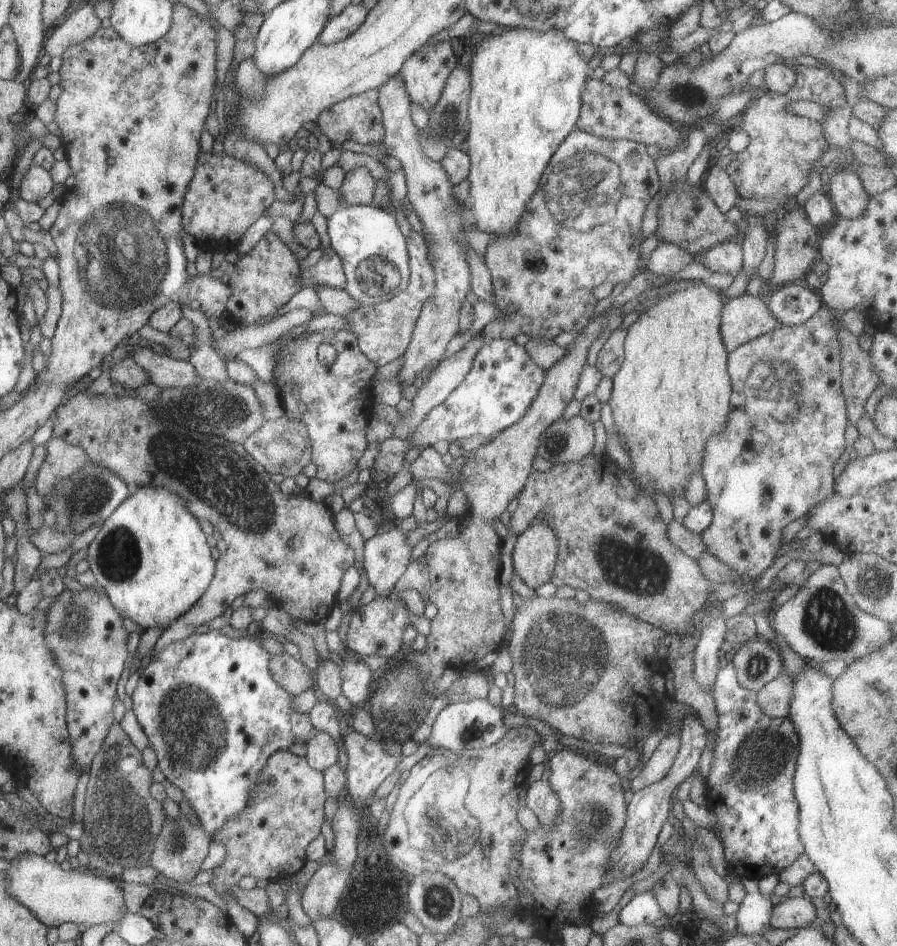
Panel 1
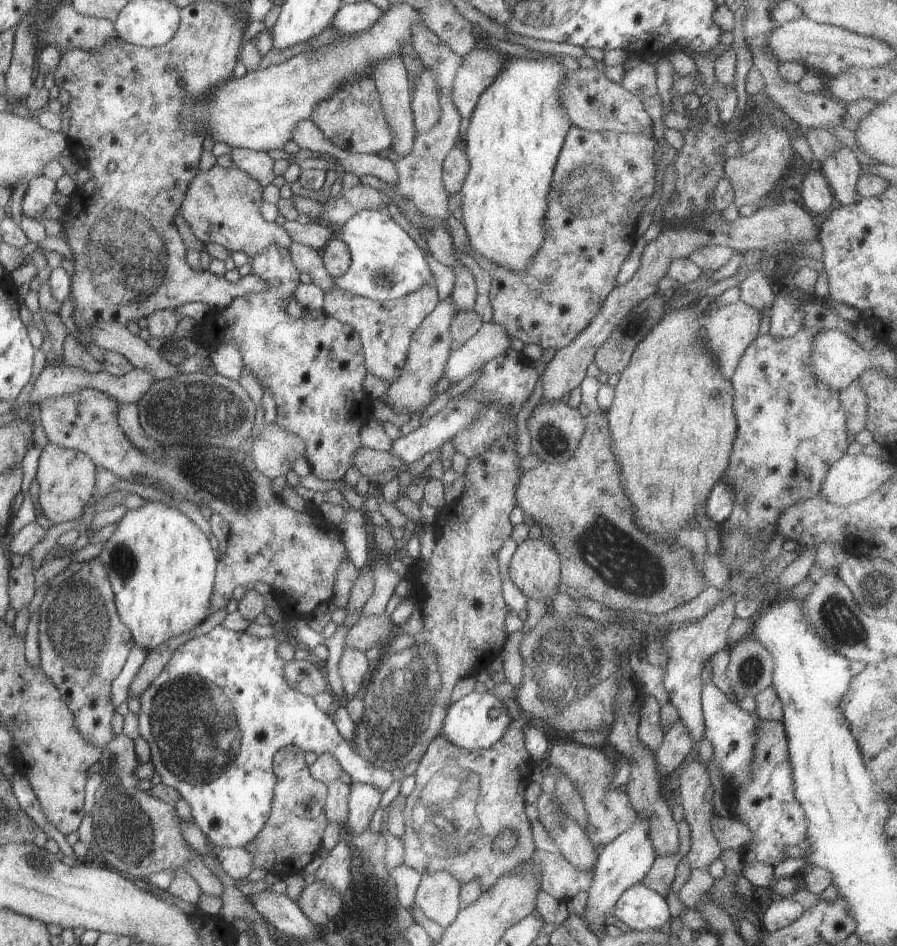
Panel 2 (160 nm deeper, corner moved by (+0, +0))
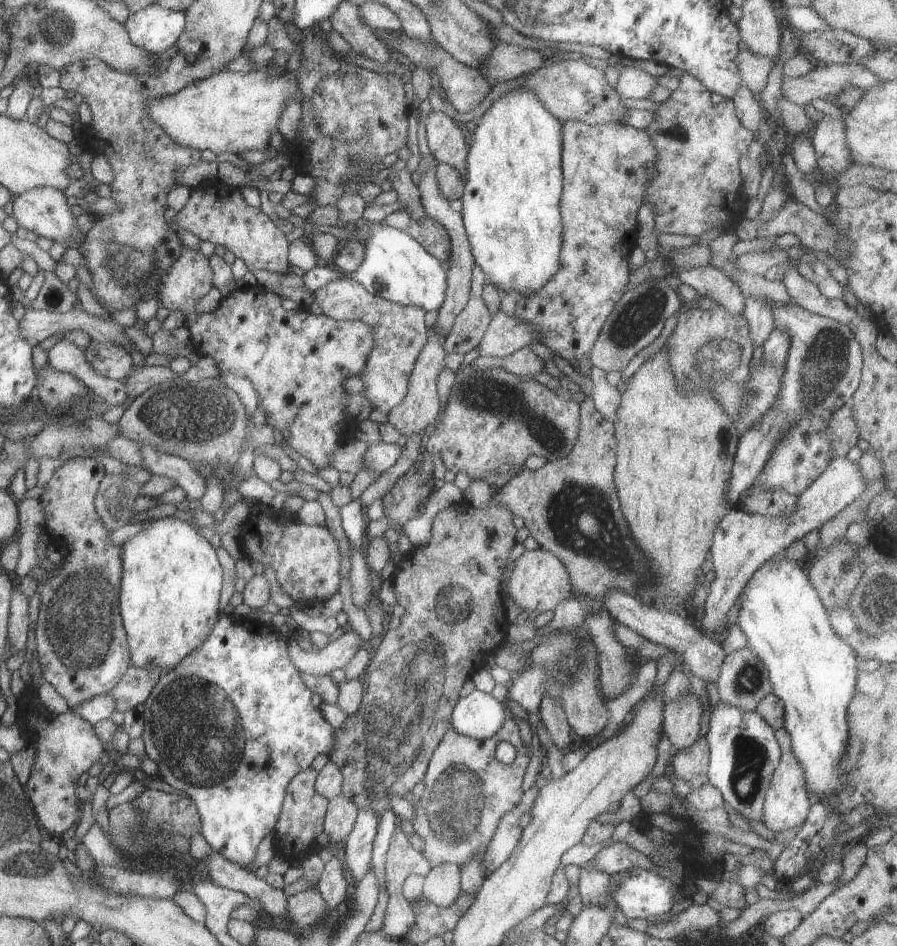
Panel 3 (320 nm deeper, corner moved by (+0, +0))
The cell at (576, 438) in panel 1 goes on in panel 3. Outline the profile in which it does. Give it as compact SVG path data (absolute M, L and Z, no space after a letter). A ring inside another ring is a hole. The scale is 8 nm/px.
M468 365L462 370L458 370L456 373L456 382L450 392L448 398L448 407L444 406L442 414L440 417L440 422L437 423L436 428L432 430L431 436L426 438L426 453L434 456L440 456L444 466L450 472L458 474L458 472L464 472L468 474L470 480L484 481L484 474L492 474L492 472L497 471L500 473L511 472L513 458L518 458L518 462L522 462L522 458L526 458L526 454L542 456L547 462L560 460L560 458L566 458L566 456L574 448L576 440L578 440L578 432L580 432L580 412L581 407L578 402L574 400L566 400L566 398L561 398L557 396L554 391L549 390L546 386L540 384L534 379L520 377L512 375L502 368L491 368L490 370L474 370L472 366Z

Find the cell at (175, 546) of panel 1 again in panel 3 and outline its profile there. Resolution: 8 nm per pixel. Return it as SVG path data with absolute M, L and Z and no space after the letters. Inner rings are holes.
M166 516L158 520L150 520L148 528L136 533L134 537L122 544L122 577L121 577L121 610L124 619L125 631L129 636L130 665L135 668L162 668L163 672L176 668L194 648L198 648L214 629L214 624L220 619L220 588L222 588L222 568L216 556L216 550L210 546L208 540L204 540L194 528L187 522L182 522L176 516Z

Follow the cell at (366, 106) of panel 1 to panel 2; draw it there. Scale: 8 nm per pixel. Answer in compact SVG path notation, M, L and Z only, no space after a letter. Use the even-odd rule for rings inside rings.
M360 78L352 84L344 84L327 101L314 108L312 120L324 136L337 148L350 153L376 154L389 150L392 146L392 130L384 118L380 96L372 78Z

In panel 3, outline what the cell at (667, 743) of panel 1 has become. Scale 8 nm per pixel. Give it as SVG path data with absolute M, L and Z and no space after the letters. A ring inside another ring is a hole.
M684 694L664 708L662 730L676 752L690 748L700 738L702 702L696 694Z

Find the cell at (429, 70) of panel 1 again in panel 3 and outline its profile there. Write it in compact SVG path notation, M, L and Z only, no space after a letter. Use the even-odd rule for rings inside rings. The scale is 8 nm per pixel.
M431 109L425 118L428 147L435 160L456 168L462 177L466 173L466 160L470 143L465 129L444 112Z

